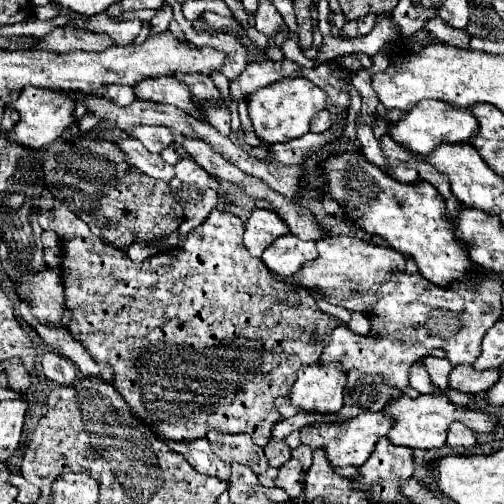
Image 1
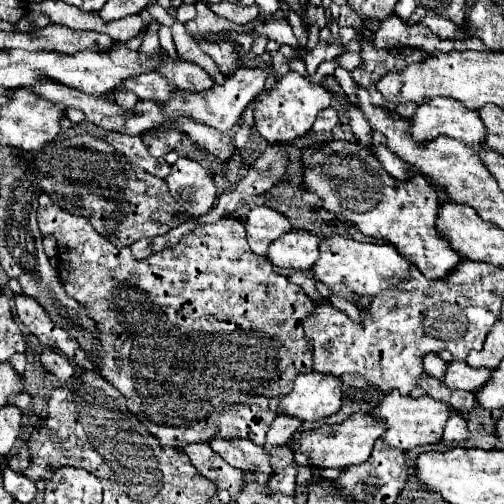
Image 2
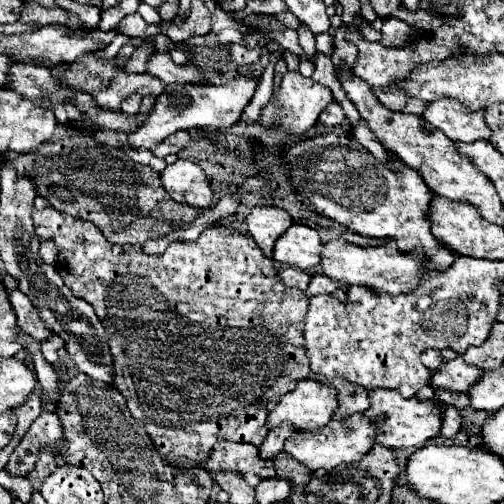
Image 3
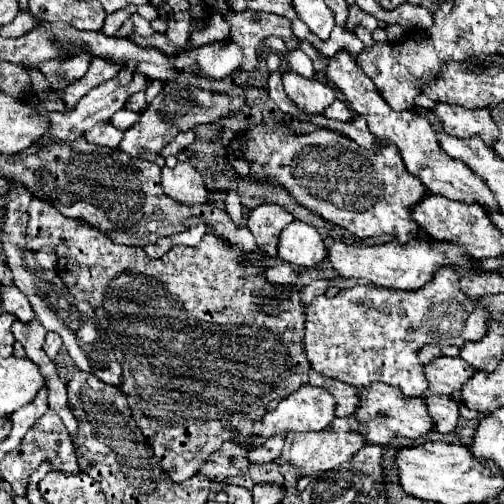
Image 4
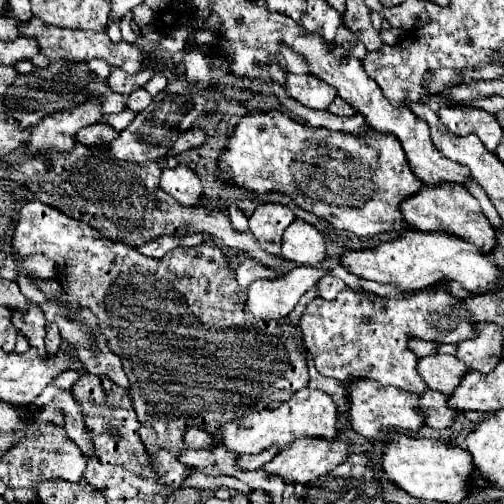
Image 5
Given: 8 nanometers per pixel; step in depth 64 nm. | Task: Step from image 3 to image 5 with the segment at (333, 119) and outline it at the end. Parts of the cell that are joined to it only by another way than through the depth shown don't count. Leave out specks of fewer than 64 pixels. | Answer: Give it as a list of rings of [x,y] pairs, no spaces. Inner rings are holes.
[[[336,96],[334,98],[334,102],[328,106],[328,112],[332,112],[332,114],[336,114],[336,116],[354,116],[356,114],[356,110],[346,102],[346,100],[342,100],[340,96]]]

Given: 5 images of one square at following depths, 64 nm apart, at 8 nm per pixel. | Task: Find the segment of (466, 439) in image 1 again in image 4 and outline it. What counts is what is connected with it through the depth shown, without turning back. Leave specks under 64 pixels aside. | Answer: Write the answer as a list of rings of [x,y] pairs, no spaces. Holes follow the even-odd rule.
[[[430,396],[426,398],[434,428],[442,434],[452,434],[458,424],[458,404],[448,396]]]

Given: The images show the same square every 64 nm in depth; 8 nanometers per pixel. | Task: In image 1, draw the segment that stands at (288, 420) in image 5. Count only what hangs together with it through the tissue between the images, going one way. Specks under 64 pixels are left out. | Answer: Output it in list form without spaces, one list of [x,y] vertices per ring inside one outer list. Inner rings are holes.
[[[310,364],[300,368],[290,390],[290,402],[302,412],[338,412],[344,384],[346,372],[340,364]]]

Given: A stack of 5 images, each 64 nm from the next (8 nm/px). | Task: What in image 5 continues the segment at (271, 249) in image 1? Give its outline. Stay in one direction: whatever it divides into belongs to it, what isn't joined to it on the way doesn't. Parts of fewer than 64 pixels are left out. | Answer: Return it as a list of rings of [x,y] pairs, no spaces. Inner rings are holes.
[[[294,220],[282,236],[282,256],[298,266],[318,266],[326,258],[324,236],[304,220]]]

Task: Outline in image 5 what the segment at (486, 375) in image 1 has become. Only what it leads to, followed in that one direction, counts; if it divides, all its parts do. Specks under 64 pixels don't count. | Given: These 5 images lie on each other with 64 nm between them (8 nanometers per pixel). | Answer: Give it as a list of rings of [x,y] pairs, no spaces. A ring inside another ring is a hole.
[[[434,354],[428,358],[418,360],[418,372],[426,380],[430,390],[442,392],[450,396],[454,388],[460,384],[464,372],[470,368],[458,360],[456,356],[446,356],[446,354]]]

